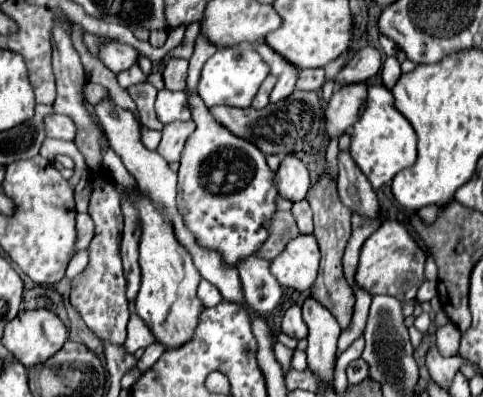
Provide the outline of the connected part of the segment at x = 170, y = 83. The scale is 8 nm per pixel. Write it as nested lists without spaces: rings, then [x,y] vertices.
[[[170,57],[166,61],[164,71],[162,71],[164,87],[170,89],[170,91],[182,91],[186,87],[186,69],[188,69],[188,61],[186,59]]]

